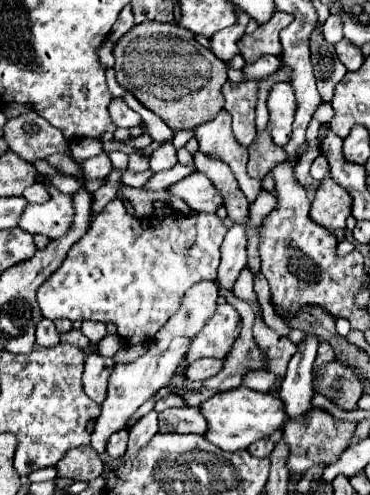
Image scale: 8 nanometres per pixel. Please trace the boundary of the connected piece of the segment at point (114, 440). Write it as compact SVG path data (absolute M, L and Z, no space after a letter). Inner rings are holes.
M127 429L113 433L109 437L109 441L107 441L107 453L111 457L121 457L125 453L125 449L127 449L127 437L129 437L127 435Z

